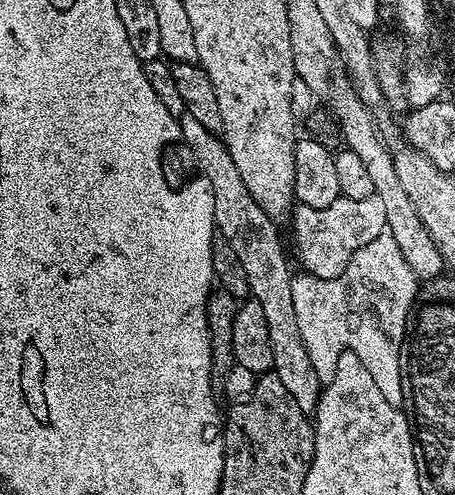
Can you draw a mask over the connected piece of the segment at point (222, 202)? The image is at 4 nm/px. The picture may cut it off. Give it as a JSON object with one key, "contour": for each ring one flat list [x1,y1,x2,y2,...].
{"contour":[[184,115,179,120,179,129,183,132,183,142,189,149,190,159,193,161,194,167,202,172,205,178,209,178,209,186,213,186,213,198,215,199,215,226,218,235,225,238,225,242,229,242,229,246,233,246,233,251,237,253,237,259,241,261,241,266,245,270,245,278,249,278,249,290,251,291,250,299,261,302,261,310,265,313,265,324,269,326,269,342,273,346,273,370,277,374,277,378,281,378,281,383,289,389,289,394,293,394,297,406,301,406,301,410,308,414,314,413,317,402,319,401,319,393,321,385,317,374,313,370,313,362,309,358,309,350,305,350,305,342,301,342,301,330,297,330,297,314,293,314,293,286,291,285,293,279,293,271,287,265,287,256,283,253,283,244,279,241,279,232,276,221,269,218,269,214,265,214,265,210,261,210,261,206,257,206,257,201,253,198,253,194,249,194,249,190,245,187,245,181,242,180,241,174,237,171,237,166,233,166,233,158,229,158,229,150,224,146,222,139,216,133,205,130,205,126,201,126,201,122,197,122,197,118,189,115]]}

